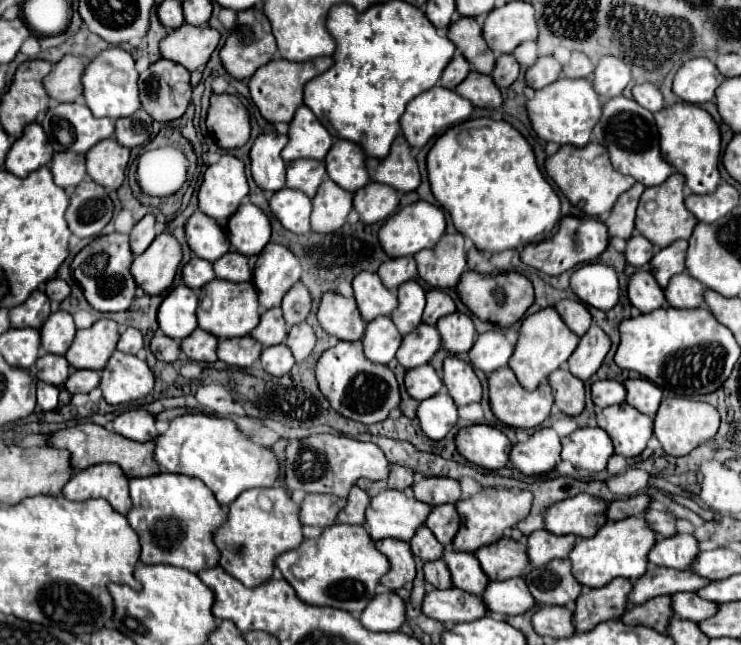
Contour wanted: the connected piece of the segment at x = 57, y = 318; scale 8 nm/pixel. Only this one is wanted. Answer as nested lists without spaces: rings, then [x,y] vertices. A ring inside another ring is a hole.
[[[56,311],[48,317],[46,325],[42,325],[40,333],[44,353],[64,355],[76,337],[76,325],[68,311]]]

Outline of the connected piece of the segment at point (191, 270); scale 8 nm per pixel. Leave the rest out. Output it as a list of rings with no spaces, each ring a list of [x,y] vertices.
[[[194,257],[194,259],[182,269],[182,277],[184,277],[184,283],[186,283],[190,289],[200,289],[202,285],[214,281],[214,279],[216,279],[216,273],[214,273],[210,261],[204,261],[204,259],[200,259],[200,257]]]

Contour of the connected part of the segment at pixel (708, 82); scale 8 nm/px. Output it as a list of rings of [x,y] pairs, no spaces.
[[[696,57],[686,61],[674,77],[674,93],[686,103],[706,103],[716,101],[716,89],[722,85],[724,77],[718,67],[706,59]]]

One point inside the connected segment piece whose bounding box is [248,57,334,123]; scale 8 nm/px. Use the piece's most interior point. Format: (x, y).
(276, 88)

